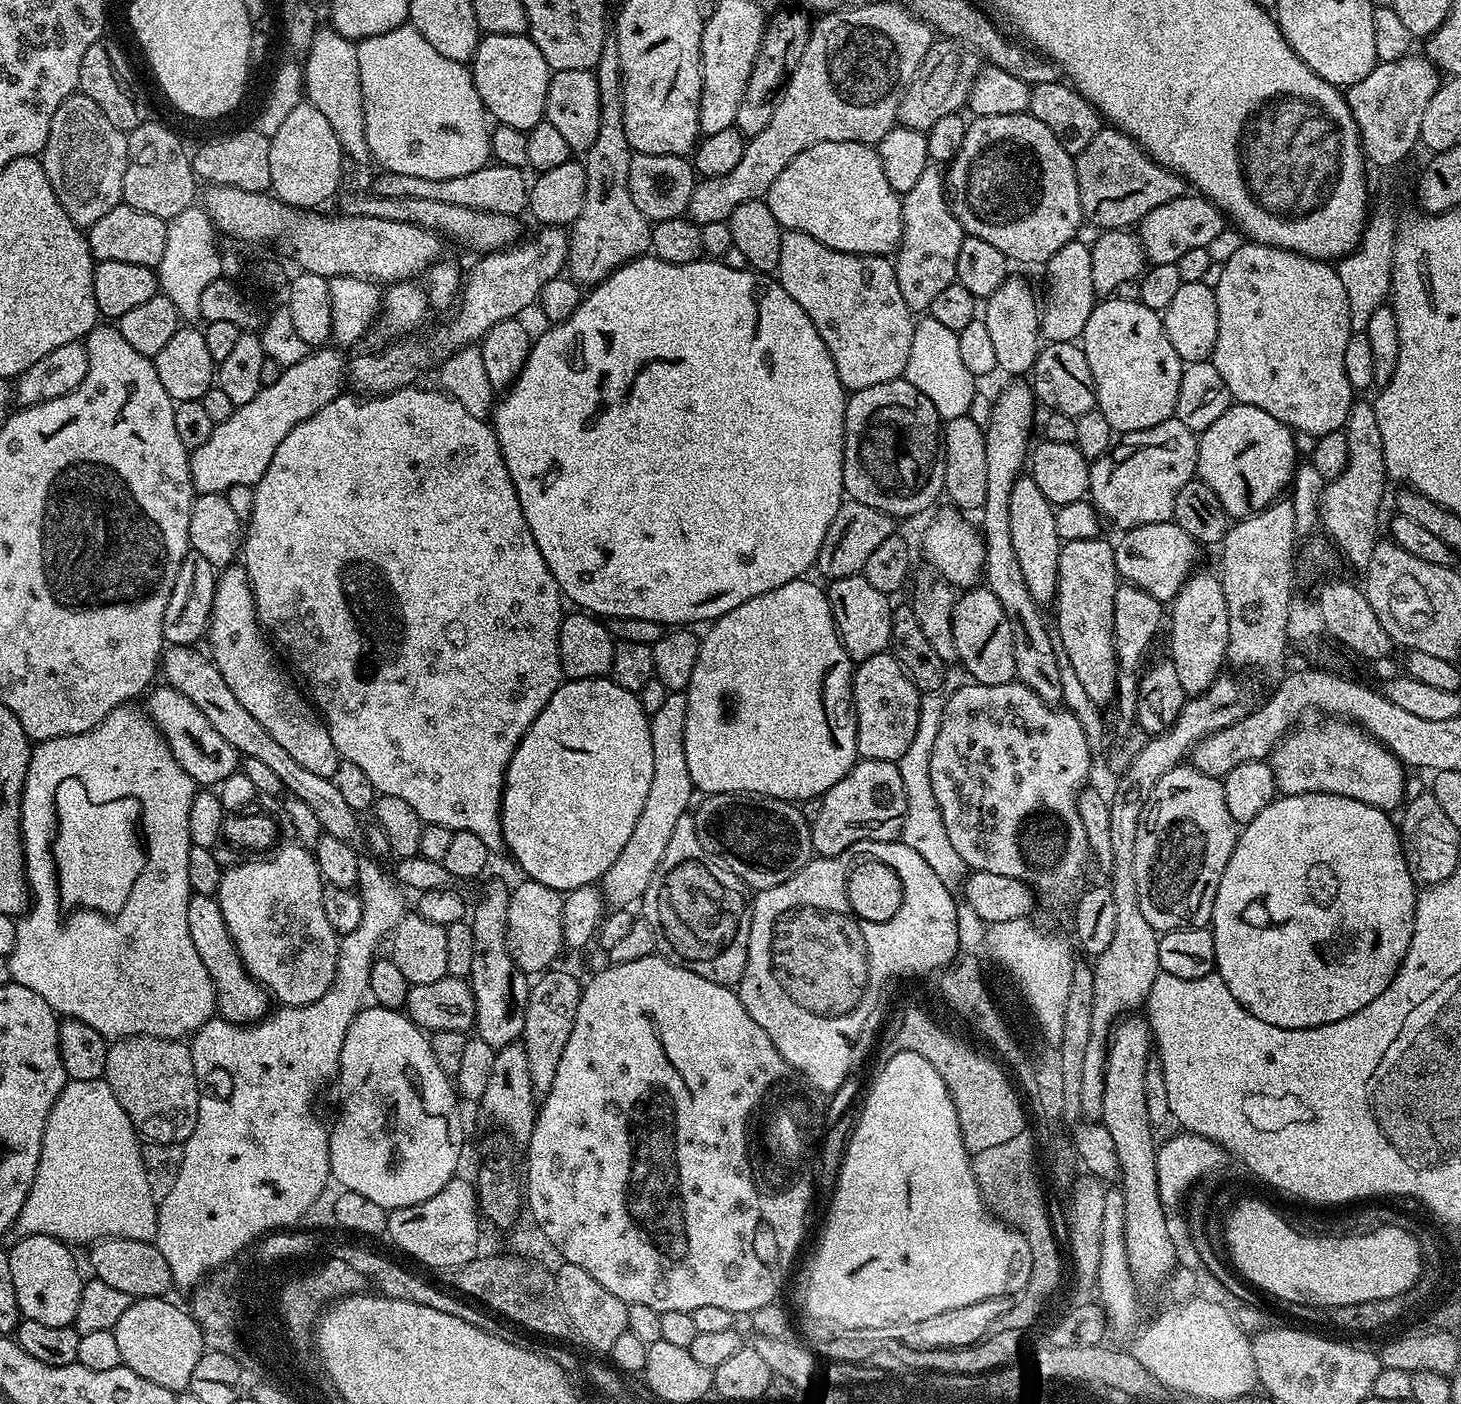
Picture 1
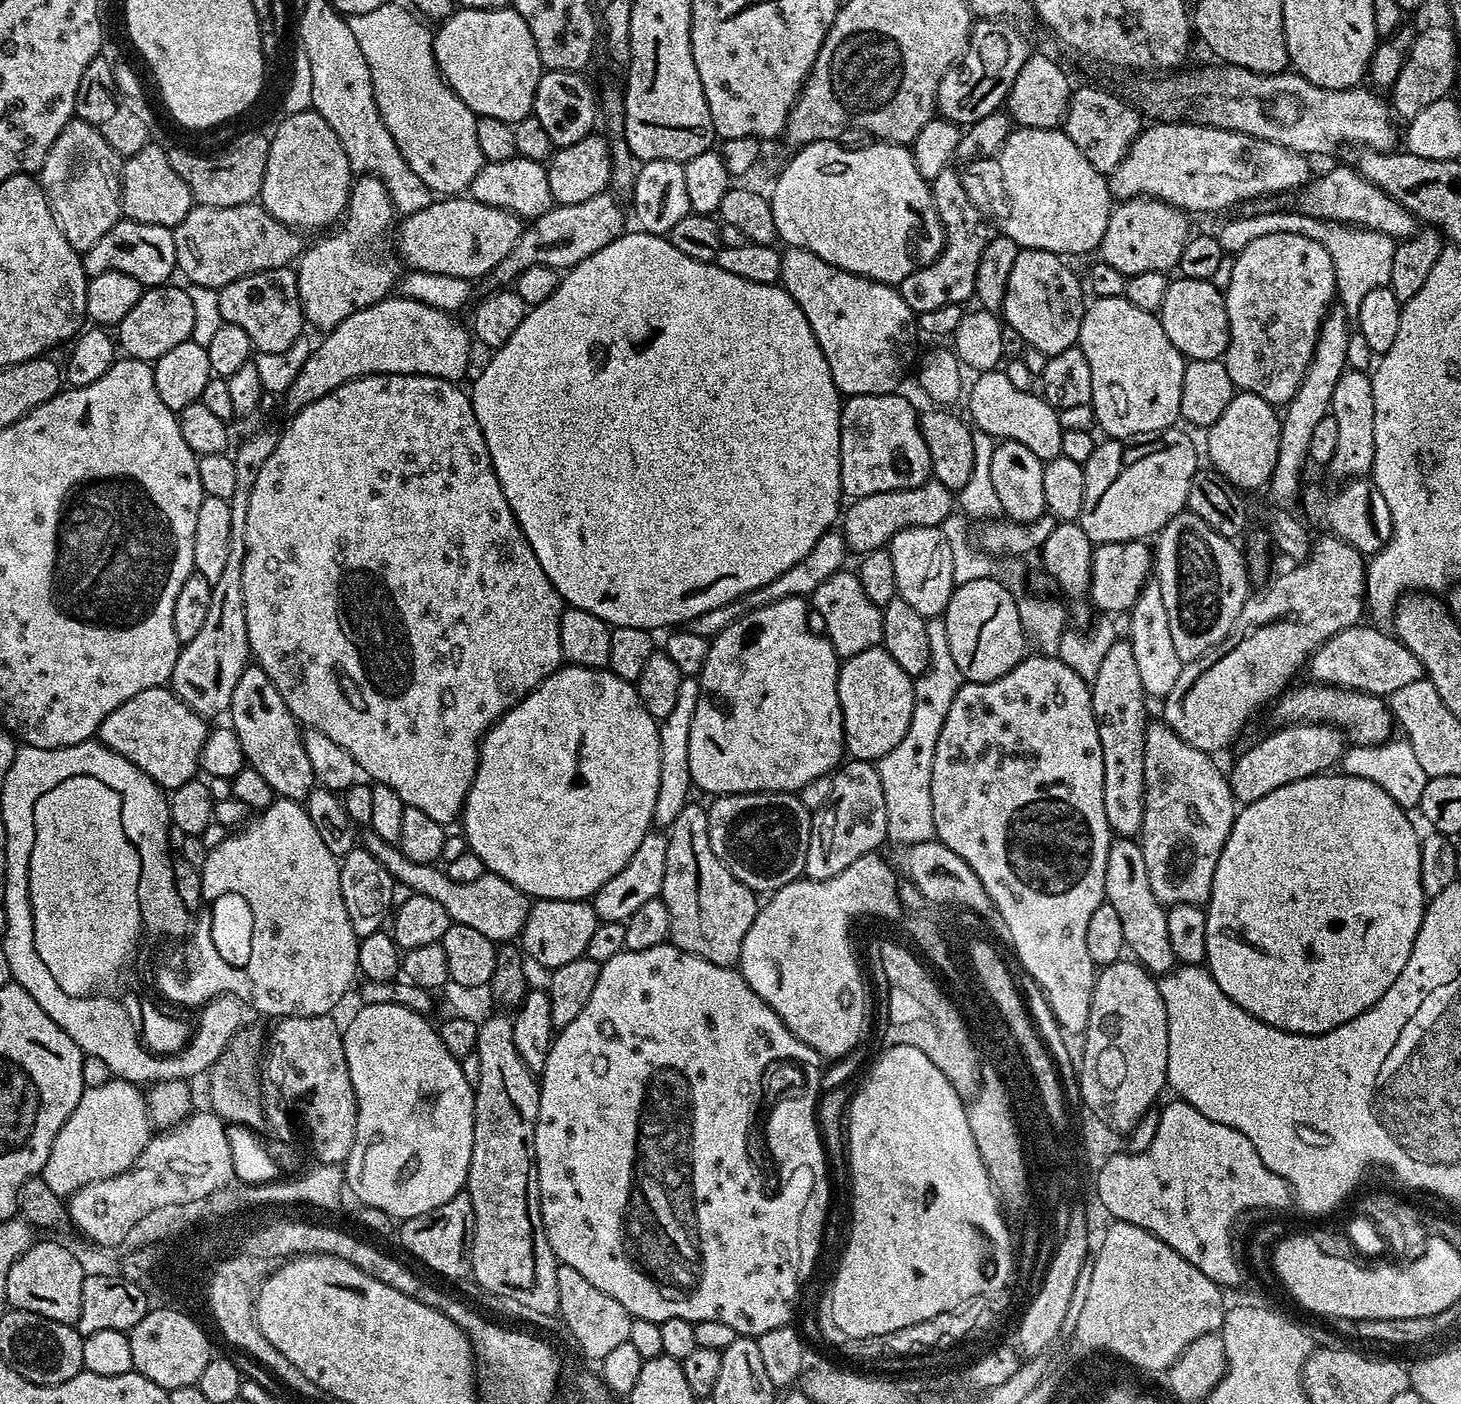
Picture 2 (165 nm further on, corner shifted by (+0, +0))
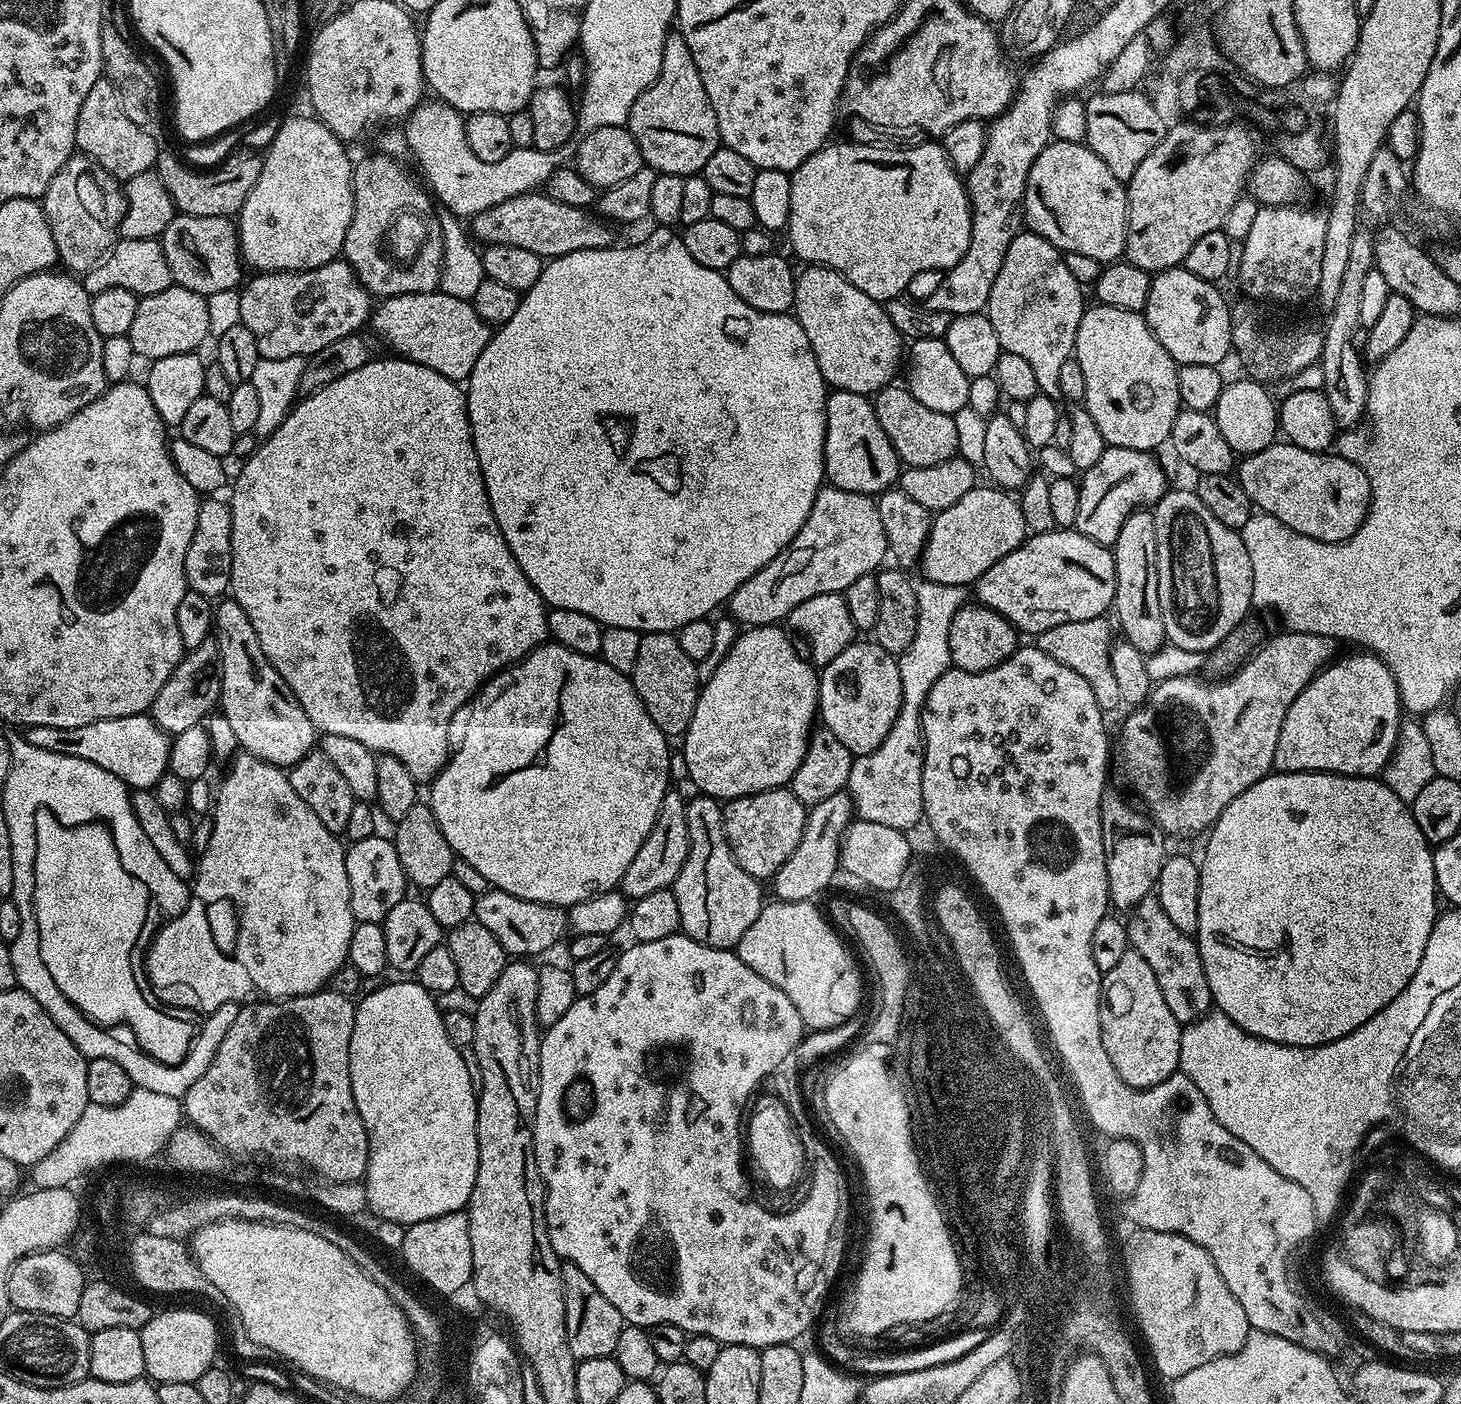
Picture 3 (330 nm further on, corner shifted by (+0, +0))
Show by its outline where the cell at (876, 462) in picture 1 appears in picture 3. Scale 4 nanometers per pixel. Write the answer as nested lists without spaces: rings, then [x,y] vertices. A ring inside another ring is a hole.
[[[829,391],[828,401],[826,402],[826,438],[824,439],[824,474],[827,483],[831,487],[838,490],[846,490],[847,492],[862,492],[865,494],[879,494],[888,491],[899,481],[902,465],[898,454],[894,450],[894,446],[890,442],[890,438],[886,438],[886,430],[882,430],[882,426],[878,422],[878,414],[876,413],[875,403],[869,397],[862,394],[850,394],[849,392]]]

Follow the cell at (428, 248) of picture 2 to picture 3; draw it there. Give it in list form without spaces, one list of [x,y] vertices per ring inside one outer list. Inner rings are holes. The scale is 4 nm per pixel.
[[[540,190],[527,192],[514,198],[506,198],[506,202],[498,202],[498,206],[490,206],[490,210],[482,210],[478,215],[471,217],[470,220],[471,235],[481,245],[518,246],[518,250],[530,250],[530,254],[538,254],[542,258],[565,256],[578,250],[611,248],[617,243],[612,228],[613,225],[597,215],[595,211],[579,208],[578,206],[566,206],[566,202],[558,202]]]

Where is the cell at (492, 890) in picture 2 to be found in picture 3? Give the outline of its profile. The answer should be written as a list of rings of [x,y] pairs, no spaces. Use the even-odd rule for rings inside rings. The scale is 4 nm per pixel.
[[[489,887],[488,891],[476,896],[474,918],[498,942],[502,942],[504,951],[512,958],[536,958],[548,952],[560,939],[565,939],[564,932],[569,931],[568,914],[563,907],[554,904],[539,904],[514,894],[506,894],[501,888]]]

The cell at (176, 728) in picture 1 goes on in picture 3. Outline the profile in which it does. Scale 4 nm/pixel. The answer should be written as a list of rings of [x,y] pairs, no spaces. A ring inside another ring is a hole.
[[[148,714],[126,718],[106,718],[90,726],[59,728],[58,726],[34,726],[27,729],[26,739],[38,750],[50,750],[54,754],[70,754],[70,758],[86,758],[102,770],[110,770],[129,789],[155,789],[165,772],[169,771],[168,750],[170,736],[160,729]]]

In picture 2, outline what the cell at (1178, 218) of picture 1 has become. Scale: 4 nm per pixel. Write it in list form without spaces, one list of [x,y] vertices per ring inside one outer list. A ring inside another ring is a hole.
[[[1355,167],[1332,168],[1325,176],[1309,179],[1303,188],[1295,192],[1282,192],[1279,196],[1260,196],[1258,199],[1245,203],[1243,215],[1253,216],[1254,213],[1270,214],[1271,212],[1301,212],[1312,215],[1314,219],[1336,220],[1338,223],[1380,231],[1395,242],[1411,240],[1418,231],[1416,216],[1402,202],[1394,202],[1386,190],[1374,186],[1367,178],[1360,175]]]

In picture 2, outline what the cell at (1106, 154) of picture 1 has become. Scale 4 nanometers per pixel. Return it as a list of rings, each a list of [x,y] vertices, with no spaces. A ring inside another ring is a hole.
[[[1152,122],[1141,127],[1140,133],[1132,139],[1132,145],[1128,148],[1128,153],[1118,162],[1118,166],[1107,177],[1108,189],[1110,194],[1117,201],[1132,200],[1136,196],[1147,196],[1153,200],[1161,200],[1170,206],[1180,209],[1185,214],[1192,212],[1220,212],[1223,208],[1232,208],[1243,205],[1245,202],[1251,202],[1260,196],[1279,196],[1282,192],[1293,193],[1298,188],[1303,188],[1310,179],[1308,173],[1308,164],[1303,155],[1299,152],[1292,152],[1288,148],[1283,148],[1281,144],[1275,144],[1269,140],[1263,140],[1257,136],[1245,136],[1243,132],[1231,132],[1225,128],[1212,128],[1209,124],[1190,124],[1187,122]]]

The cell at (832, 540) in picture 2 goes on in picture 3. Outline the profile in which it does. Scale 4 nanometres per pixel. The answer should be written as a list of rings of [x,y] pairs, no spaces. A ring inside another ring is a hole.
[[[831,486],[821,487],[802,530],[798,530],[792,543],[787,544],[773,560],[766,562],[766,566],[762,566],[758,574],[746,578],[746,582],[742,582],[738,590],[734,590],[734,594],[726,602],[726,608],[729,608],[727,611],[740,626],[761,628],[767,624],[779,625],[787,621],[794,606],[802,606],[806,598],[814,598],[814,594],[831,592],[842,594],[848,589],[850,582],[873,575],[885,563],[884,556],[886,560],[888,555],[886,530],[876,509],[876,500],[862,492],[847,492]]]

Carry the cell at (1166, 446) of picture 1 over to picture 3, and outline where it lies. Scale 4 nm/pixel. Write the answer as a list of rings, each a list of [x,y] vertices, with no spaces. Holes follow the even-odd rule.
[[[1105,447],[1102,458],[1098,458],[1094,466],[1083,469],[1075,531],[1099,544],[1115,544],[1118,530],[1122,530],[1122,522],[1129,512],[1137,506],[1155,505],[1169,491],[1170,484],[1164,477],[1164,468],[1154,457],[1152,452]]]

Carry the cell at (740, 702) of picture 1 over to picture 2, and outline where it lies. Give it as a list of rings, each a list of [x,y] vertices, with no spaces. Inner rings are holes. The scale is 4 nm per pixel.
[[[787,596],[778,602],[763,604],[752,612],[745,612],[733,624],[726,626],[717,636],[711,637],[706,666],[702,666],[699,674],[700,693],[698,706],[694,709],[694,722],[690,726],[690,774],[692,783],[697,789],[711,794],[731,794],[733,792],[790,792],[799,793],[806,782],[814,782],[814,778],[829,775],[841,763],[845,755],[844,723],[842,710],[838,702],[838,674],[840,673],[841,657],[836,655],[834,646],[827,636],[819,631],[812,632],[808,625],[810,608],[805,597]]]

